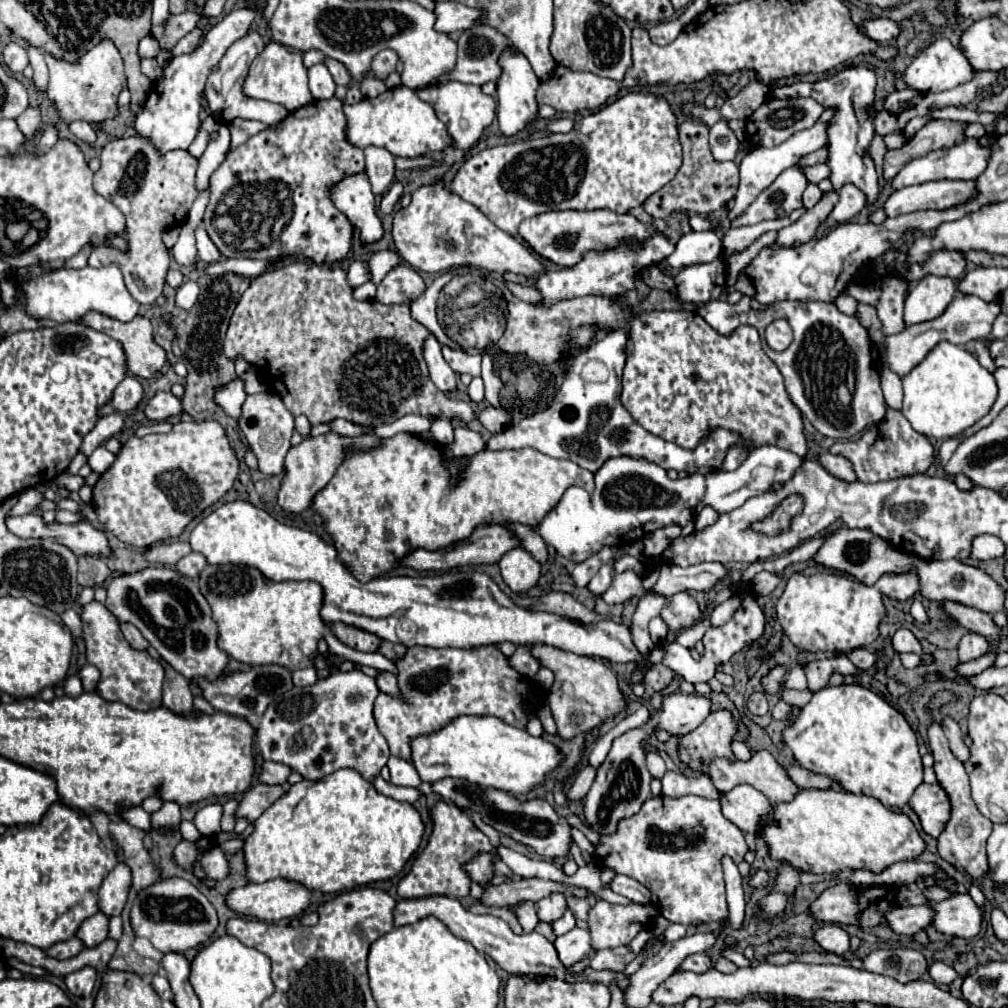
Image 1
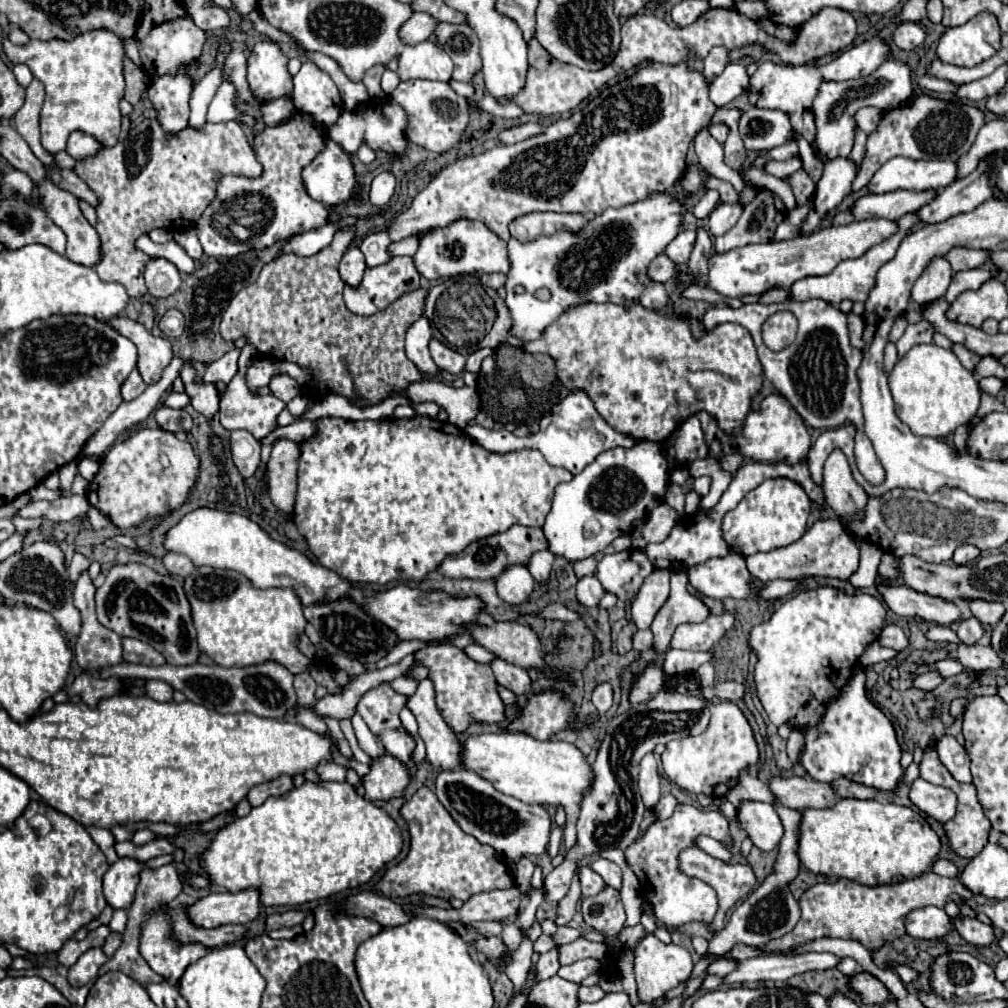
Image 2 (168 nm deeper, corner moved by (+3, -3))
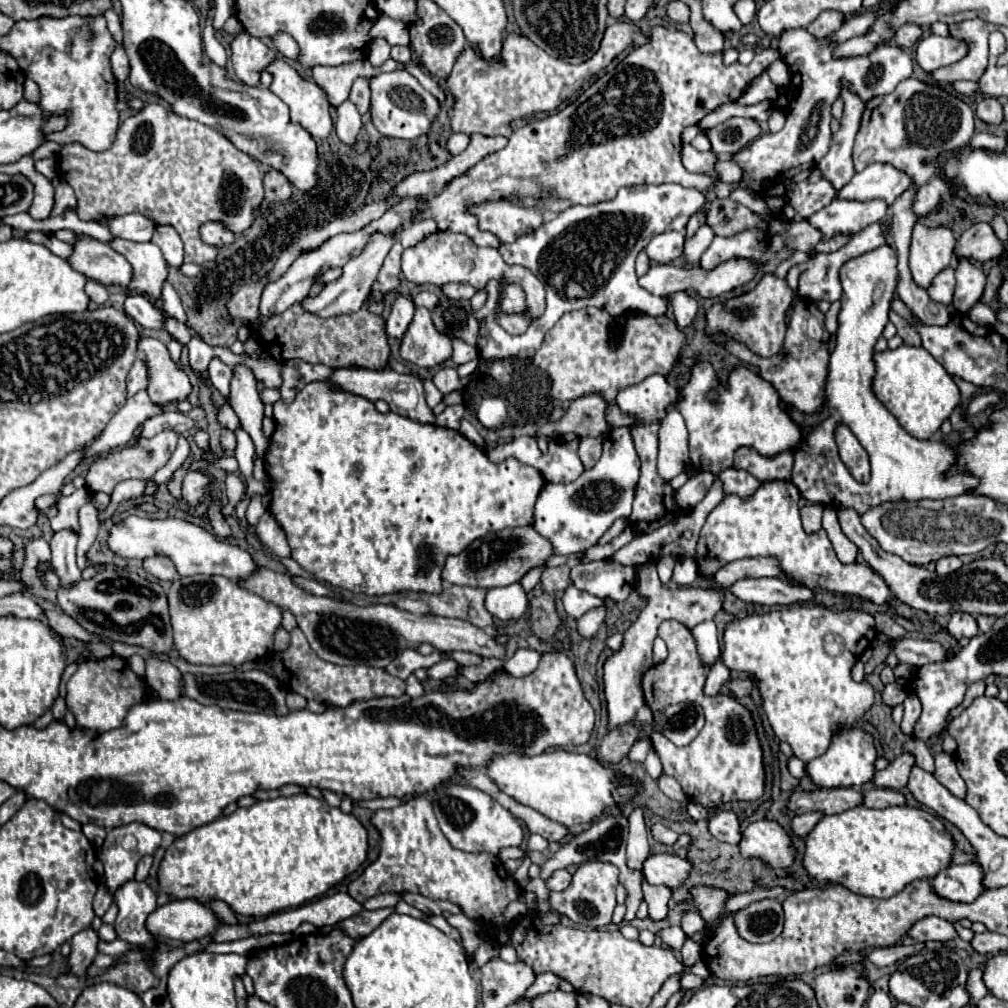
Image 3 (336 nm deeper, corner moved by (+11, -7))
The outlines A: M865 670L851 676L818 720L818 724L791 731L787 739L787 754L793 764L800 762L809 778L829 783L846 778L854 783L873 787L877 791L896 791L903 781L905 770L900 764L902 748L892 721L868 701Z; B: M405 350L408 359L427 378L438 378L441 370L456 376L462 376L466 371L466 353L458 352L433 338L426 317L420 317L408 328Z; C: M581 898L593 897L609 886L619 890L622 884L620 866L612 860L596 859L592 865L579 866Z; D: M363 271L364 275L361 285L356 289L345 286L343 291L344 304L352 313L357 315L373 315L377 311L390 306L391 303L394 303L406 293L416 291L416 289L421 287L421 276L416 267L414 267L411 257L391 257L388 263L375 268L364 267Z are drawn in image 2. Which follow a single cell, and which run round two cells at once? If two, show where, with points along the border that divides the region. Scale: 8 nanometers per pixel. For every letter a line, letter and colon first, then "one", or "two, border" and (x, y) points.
A: two, border (801, 729), (803, 745), (800, 750), (799, 761)
B: two, border (433, 338), (429, 341), (429, 354), (440, 370)
C: two, border (589, 867), (599, 875), (609, 885)
D: one

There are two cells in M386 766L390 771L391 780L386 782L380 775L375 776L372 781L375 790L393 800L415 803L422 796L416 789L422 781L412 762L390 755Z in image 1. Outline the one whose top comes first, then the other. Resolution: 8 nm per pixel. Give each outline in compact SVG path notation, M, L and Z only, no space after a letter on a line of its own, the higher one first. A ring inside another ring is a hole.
M390 755L386 766L388 766L390 771L390 783L394 784L394 786L412 787L416 789L422 782L412 762L407 762L406 760L402 760L402 758Z
M380 775L373 778L372 784L375 790L378 790L381 794L400 802L415 803L416 800L422 796L417 789L412 787L394 786L394 784L383 780Z

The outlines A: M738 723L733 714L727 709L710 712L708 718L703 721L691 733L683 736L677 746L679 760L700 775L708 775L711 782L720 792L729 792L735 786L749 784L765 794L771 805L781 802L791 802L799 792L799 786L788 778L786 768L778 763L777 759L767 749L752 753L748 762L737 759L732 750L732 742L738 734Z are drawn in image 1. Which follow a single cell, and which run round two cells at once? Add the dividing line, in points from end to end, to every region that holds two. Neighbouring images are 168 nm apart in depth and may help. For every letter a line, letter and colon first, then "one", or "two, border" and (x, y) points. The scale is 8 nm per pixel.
A: two, border (738, 759), (730, 762), (724, 757), (715, 757), (708, 764), (708, 774)

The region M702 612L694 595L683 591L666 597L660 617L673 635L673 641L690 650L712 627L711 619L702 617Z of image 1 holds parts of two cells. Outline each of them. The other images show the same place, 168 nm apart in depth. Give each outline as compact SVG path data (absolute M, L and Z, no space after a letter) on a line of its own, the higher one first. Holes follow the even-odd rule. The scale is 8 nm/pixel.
M683 591L666 597L666 605L663 605L660 617L669 634L673 635L693 626L702 617L702 612L694 595Z
M701 617L699 621L695 622L693 626L685 628L681 632L673 634L673 641L679 643L681 646L692 649L695 647L698 641L701 641L705 632L712 627L711 619L706 617Z

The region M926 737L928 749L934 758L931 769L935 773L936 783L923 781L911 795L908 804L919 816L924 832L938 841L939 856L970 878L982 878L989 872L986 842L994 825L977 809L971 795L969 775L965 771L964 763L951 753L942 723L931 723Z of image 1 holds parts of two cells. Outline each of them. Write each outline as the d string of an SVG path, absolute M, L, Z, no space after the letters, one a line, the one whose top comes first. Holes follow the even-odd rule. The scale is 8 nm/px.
M931 723L926 737L928 749L934 758L931 769L935 773L936 783L940 784L943 790L947 792L952 809L949 822L945 825L945 829L940 836L936 838L939 856L970 878L982 878L989 872L986 842L994 825L989 818L985 818L977 809L971 795L969 775L965 771L964 763L957 760L951 753L949 741L943 733L942 723Z
M923 781L911 795L908 804L919 816L924 832L933 838L939 837L949 822L952 810L949 796L943 787L938 783Z

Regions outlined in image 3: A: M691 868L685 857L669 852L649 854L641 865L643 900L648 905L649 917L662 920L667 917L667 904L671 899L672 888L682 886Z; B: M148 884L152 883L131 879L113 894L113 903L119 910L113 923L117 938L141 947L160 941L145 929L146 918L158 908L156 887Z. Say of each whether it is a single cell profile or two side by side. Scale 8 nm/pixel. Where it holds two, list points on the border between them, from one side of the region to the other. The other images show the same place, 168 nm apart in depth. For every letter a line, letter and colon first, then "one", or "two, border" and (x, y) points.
A: two, border (644, 882), (654, 885), (663, 884), (671, 888)
B: one

